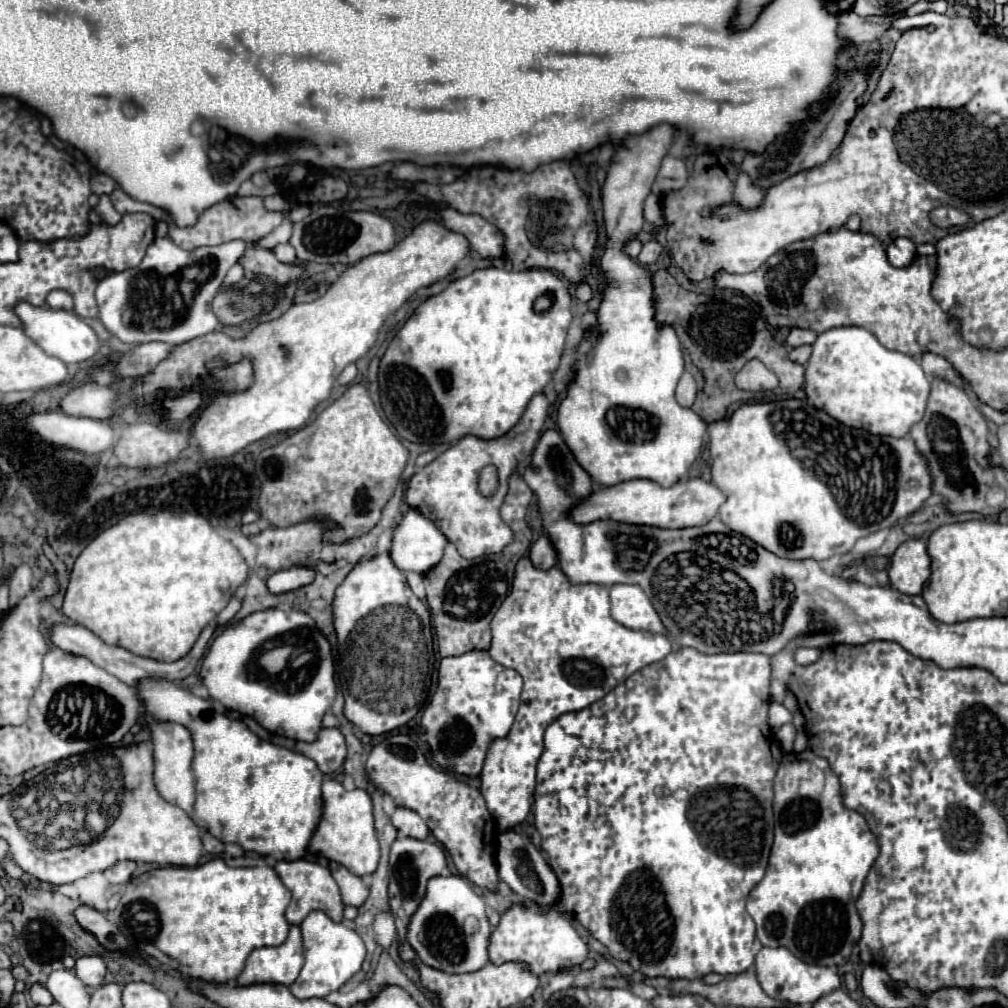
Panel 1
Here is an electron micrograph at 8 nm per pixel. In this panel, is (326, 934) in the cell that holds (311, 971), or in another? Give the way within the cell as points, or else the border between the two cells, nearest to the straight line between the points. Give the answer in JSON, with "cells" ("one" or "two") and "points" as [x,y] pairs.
{"cells":"one","points":[[327,945]]}

